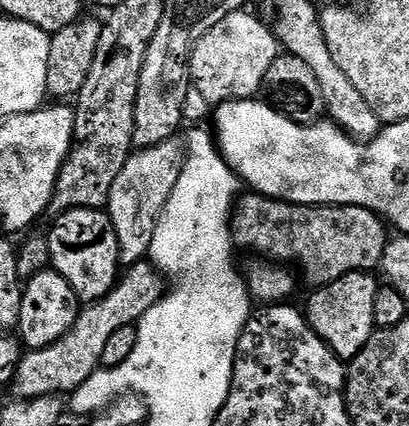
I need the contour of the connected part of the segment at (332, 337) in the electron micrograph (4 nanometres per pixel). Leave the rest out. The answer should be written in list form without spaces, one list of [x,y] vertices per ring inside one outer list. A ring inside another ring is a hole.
[[[370,272],[350,273],[341,279],[337,279],[328,285],[320,285],[314,290],[315,293],[307,301],[307,309],[305,308],[305,316],[307,322],[311,325],[311,330],[319,336],[324,343],[335,352],[335,356],[344,363],[349,363],[356,355],[359,354],[360,346],[350,345],[343,338],[343,328],[346,327],[347,321],[343,316],[348,313],[352,317],[351,325],[355,329],[363,332],[364,338],[372,337],[377,332],[377,324],[375,325],[375,309],[371,305],[351,305],[351,301],[355,301],[358,297],[368,297],[369,300],[375,301],[379,297],[379,285],[374,281]]]

